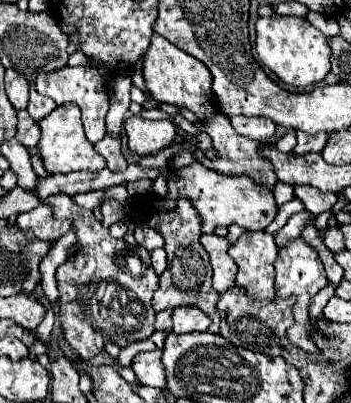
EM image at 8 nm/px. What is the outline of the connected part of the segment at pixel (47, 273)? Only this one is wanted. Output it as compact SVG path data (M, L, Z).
M70 229L62 239L58 239L50 251L50 255L40 263L40 273L42 273L42 289L44 295L50 301L58 301L58 287L56 287L56 269L66 261L66 251L68 247L76 241L74 229Z

